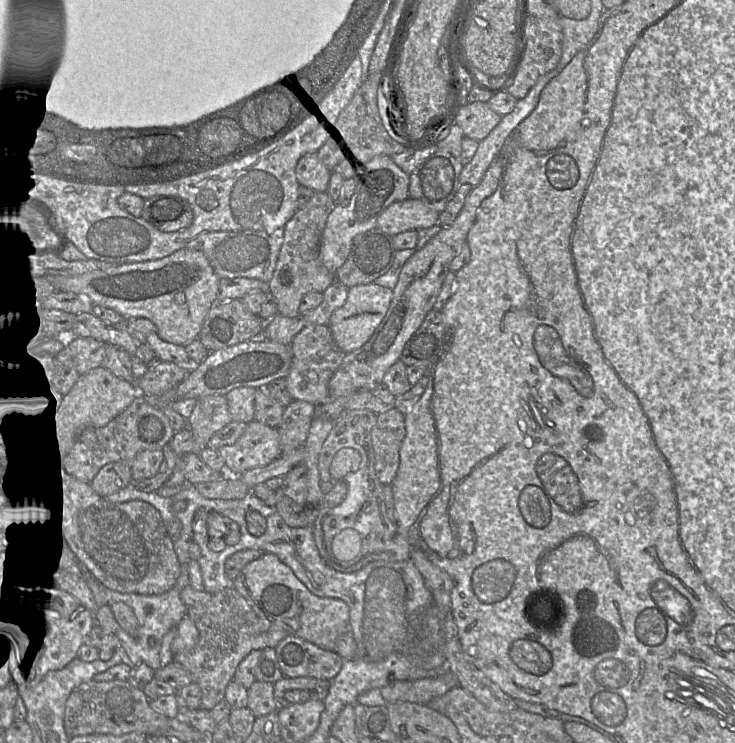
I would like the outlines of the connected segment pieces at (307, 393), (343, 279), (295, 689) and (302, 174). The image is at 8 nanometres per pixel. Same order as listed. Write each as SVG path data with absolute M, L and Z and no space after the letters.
M327 325L306 326L293 338L290 347L293 359L285 380L293 401L301 400L315 406L327 402L329 398L328 383L346 355L334 342L329 327Z
M374 228L359 234L353 240L345 263L334 273L335 282L339 282L347 288L373 283L391 268L395 252L392 237L381 230Z
M282 677L273 684L273 694L278 708L321 700L329 692L330 682L312 677Z
M316 153L302 156L295 167L295 174L300 186L314 192L327 191L331 170L319 160Z

